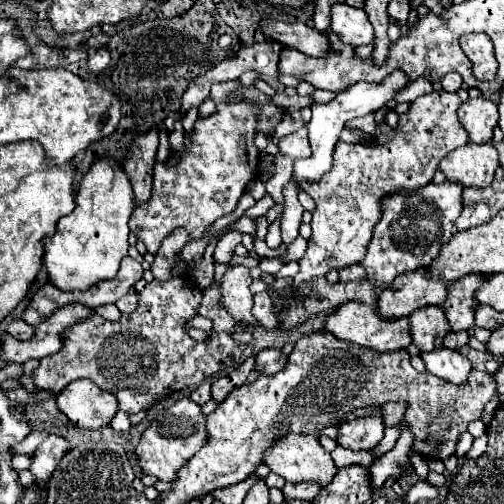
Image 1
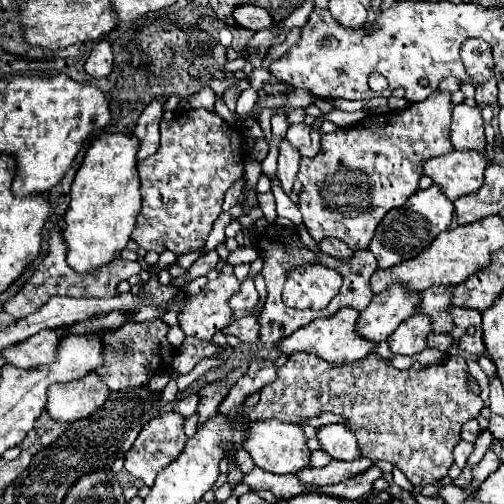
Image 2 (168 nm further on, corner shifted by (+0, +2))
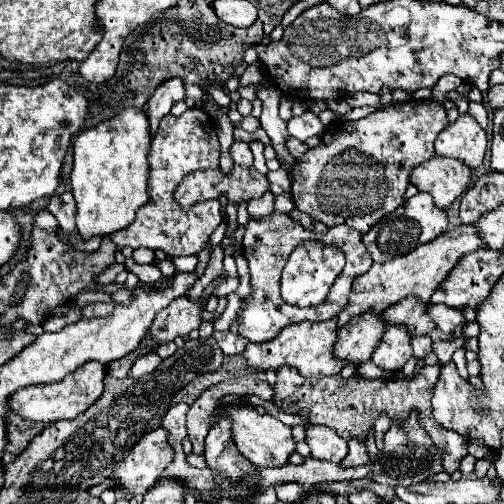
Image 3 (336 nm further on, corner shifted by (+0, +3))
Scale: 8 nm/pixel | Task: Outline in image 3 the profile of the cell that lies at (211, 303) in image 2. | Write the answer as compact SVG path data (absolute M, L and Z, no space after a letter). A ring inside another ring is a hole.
M188 296L172 300L162 312L158 312L158 316L142 344L146 344L146 346L166 344L166 342L174 340L176 336L188 336L192 330L200 328L202 312L204 312L202 300L190 300Z

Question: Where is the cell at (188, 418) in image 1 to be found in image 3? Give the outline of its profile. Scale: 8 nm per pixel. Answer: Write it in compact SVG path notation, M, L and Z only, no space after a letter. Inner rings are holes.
M164 428L148 432L112 472L112 476L120 480L116 490L124 494L148 492L172 460L174 448L168 444L168 432Z

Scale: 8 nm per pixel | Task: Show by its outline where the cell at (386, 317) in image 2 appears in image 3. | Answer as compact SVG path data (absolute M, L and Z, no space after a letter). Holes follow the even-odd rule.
M364 312L362 316L354 316L346 326L338 332L338 342L334 348L334 356L346 362L368 362L382 342L386 330L386 320L382 314Z

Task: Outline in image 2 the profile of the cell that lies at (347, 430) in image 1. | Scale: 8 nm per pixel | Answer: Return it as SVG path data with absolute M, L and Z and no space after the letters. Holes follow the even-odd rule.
M324 425L318 429L316 437L322 445L322 451L326 451L332 459L350 461L354 457L360 457L356 437L344 425Z

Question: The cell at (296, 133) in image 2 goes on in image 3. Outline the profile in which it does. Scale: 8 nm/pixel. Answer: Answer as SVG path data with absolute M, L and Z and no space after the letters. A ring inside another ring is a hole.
M304 112L302 116L294 116L294 118L288 120L288 134L302 140L302 142L308 140L310 136L320 134L322 130L324 130L322 122L312 112Z

